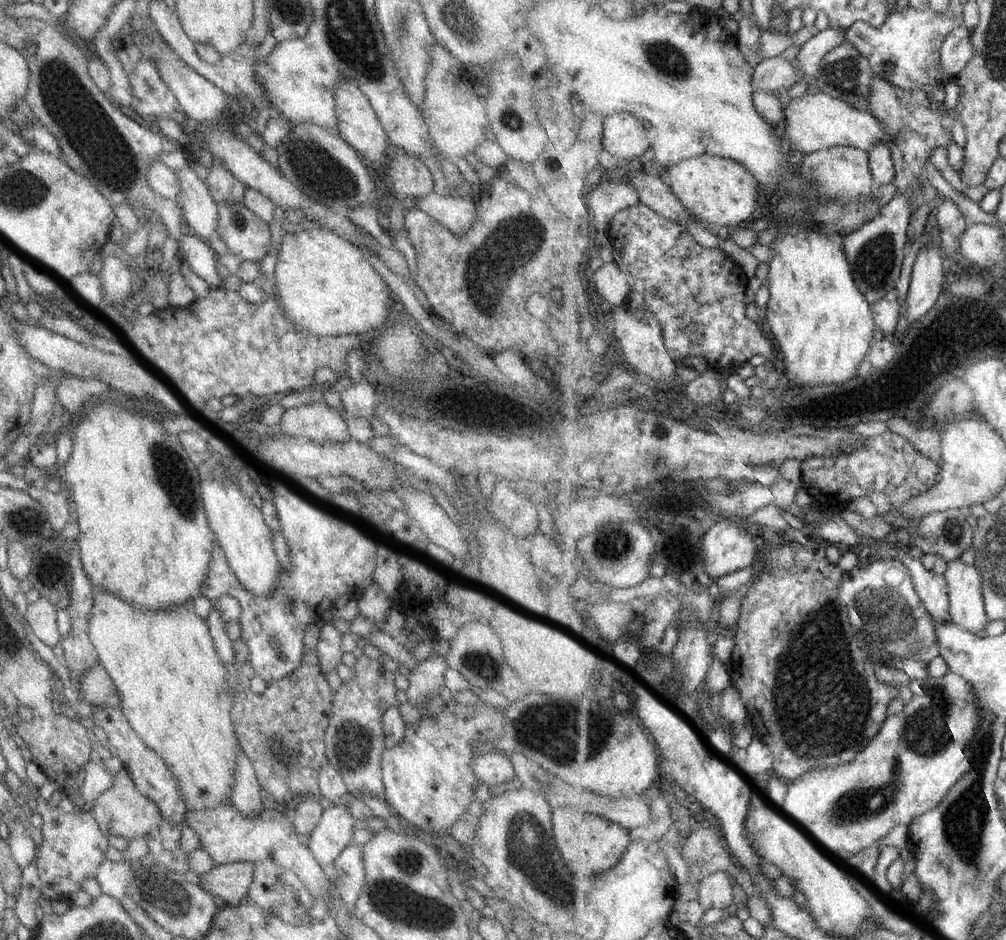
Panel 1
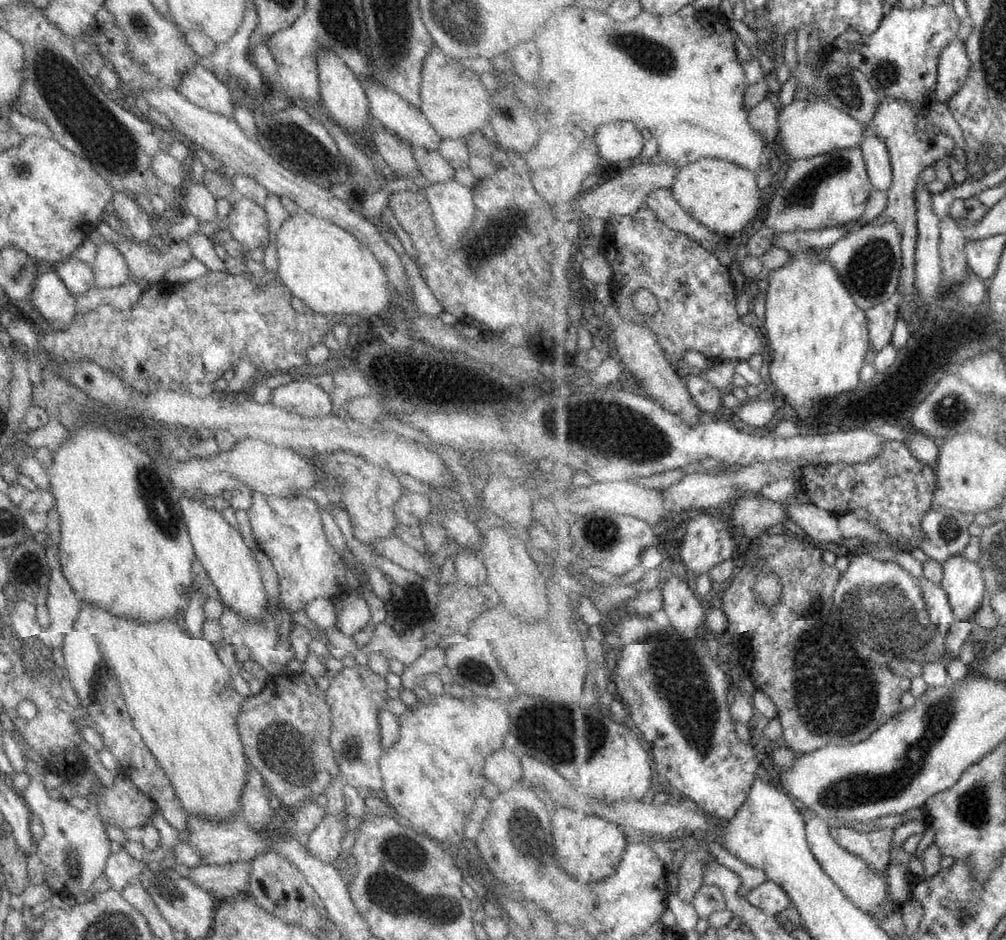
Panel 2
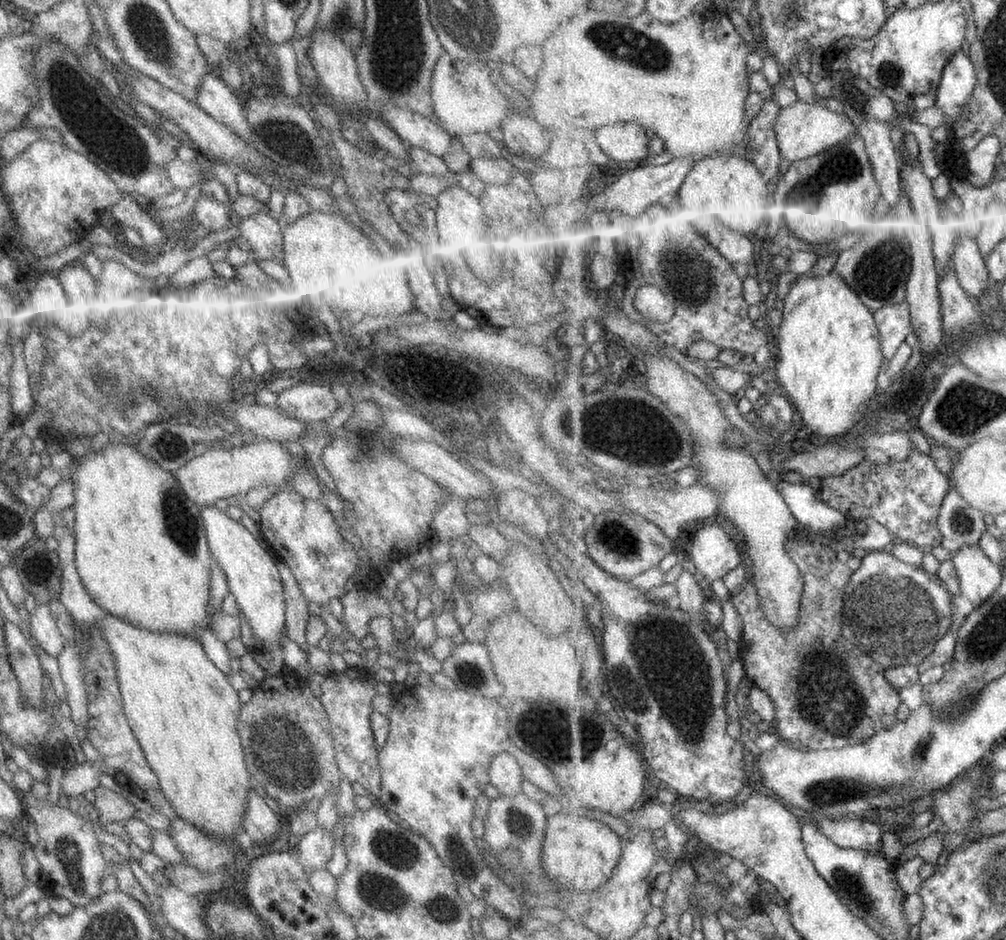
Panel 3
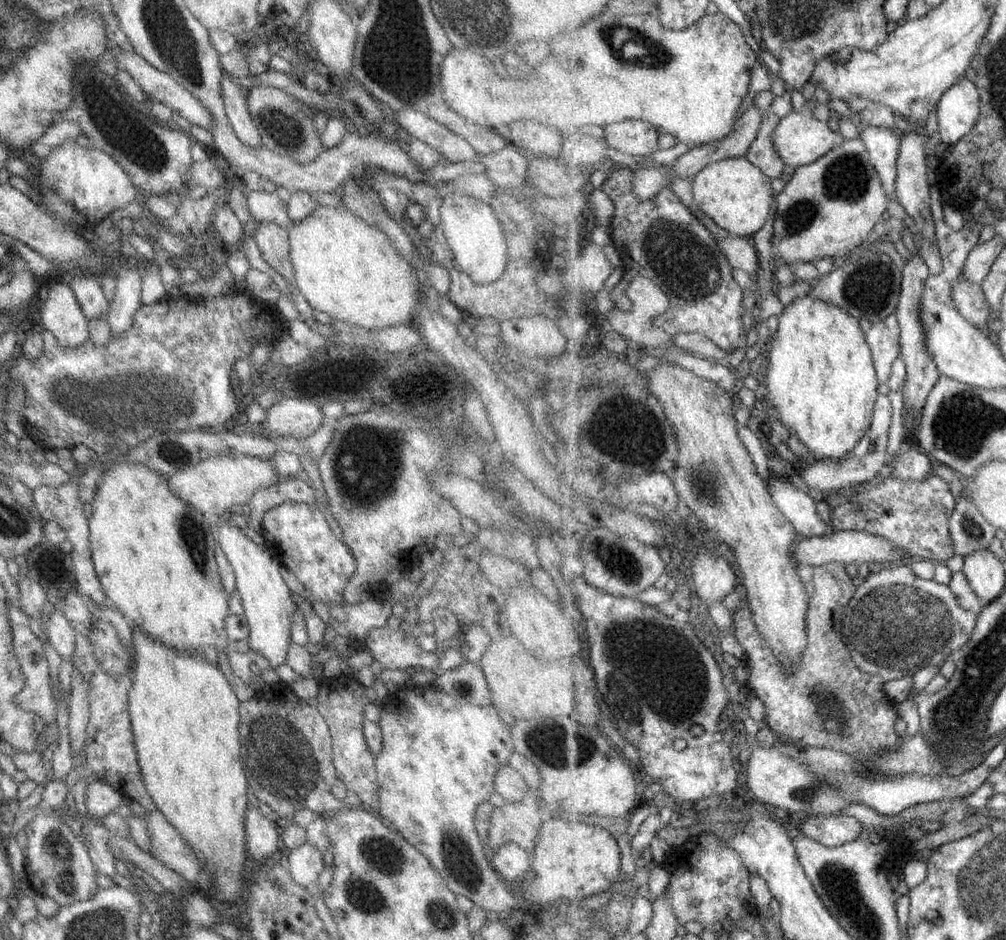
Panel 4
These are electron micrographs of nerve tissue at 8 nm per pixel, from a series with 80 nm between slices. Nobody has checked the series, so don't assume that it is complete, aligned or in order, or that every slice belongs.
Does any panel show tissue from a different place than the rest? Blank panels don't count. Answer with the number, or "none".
none

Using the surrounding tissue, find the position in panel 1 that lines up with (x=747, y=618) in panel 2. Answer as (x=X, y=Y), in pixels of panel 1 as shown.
(x=756, y=635)

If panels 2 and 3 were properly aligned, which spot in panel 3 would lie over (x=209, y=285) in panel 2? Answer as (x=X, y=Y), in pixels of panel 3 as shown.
(x=214, y=288)

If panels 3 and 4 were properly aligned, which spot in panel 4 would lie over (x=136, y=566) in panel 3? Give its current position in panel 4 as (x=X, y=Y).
(x=151, y=566)

